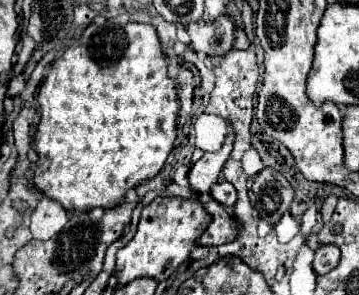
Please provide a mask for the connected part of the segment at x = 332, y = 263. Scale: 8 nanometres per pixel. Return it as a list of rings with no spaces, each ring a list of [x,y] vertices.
[[[322,244],[314,254],[312,268],[318,274],[328,274],[330,270],[334,270],[338,266],[338,260],[340,260],[340,248],[332,246],[332,244]]]

